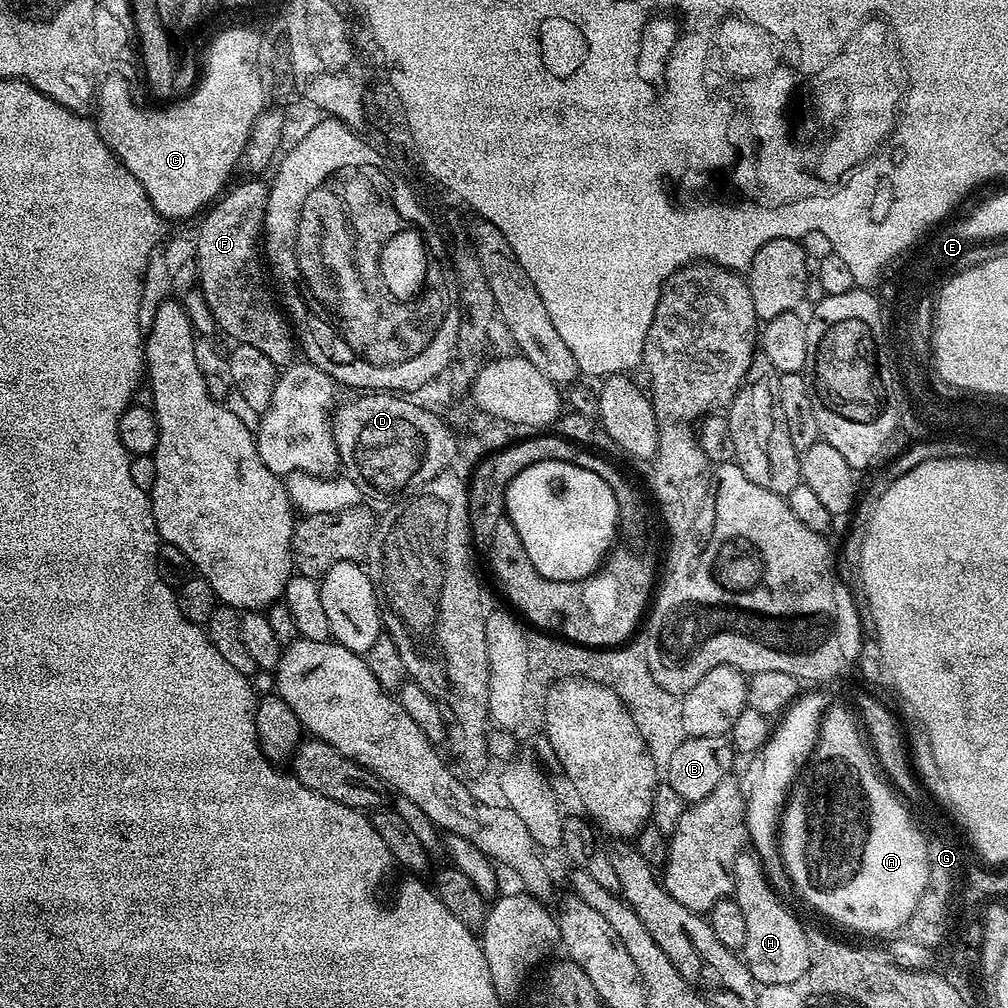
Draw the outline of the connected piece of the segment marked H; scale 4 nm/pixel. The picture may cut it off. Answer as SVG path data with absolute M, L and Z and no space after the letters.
M755 851L741 852L734 862L732 890L734 899L742 910L742 918L746 918L746 942L742 949L742 959L757 985L761 980L788 981L799 976L808 960L804 936L801 936L805 925L783 904L785 901L768 881L764 864Z

